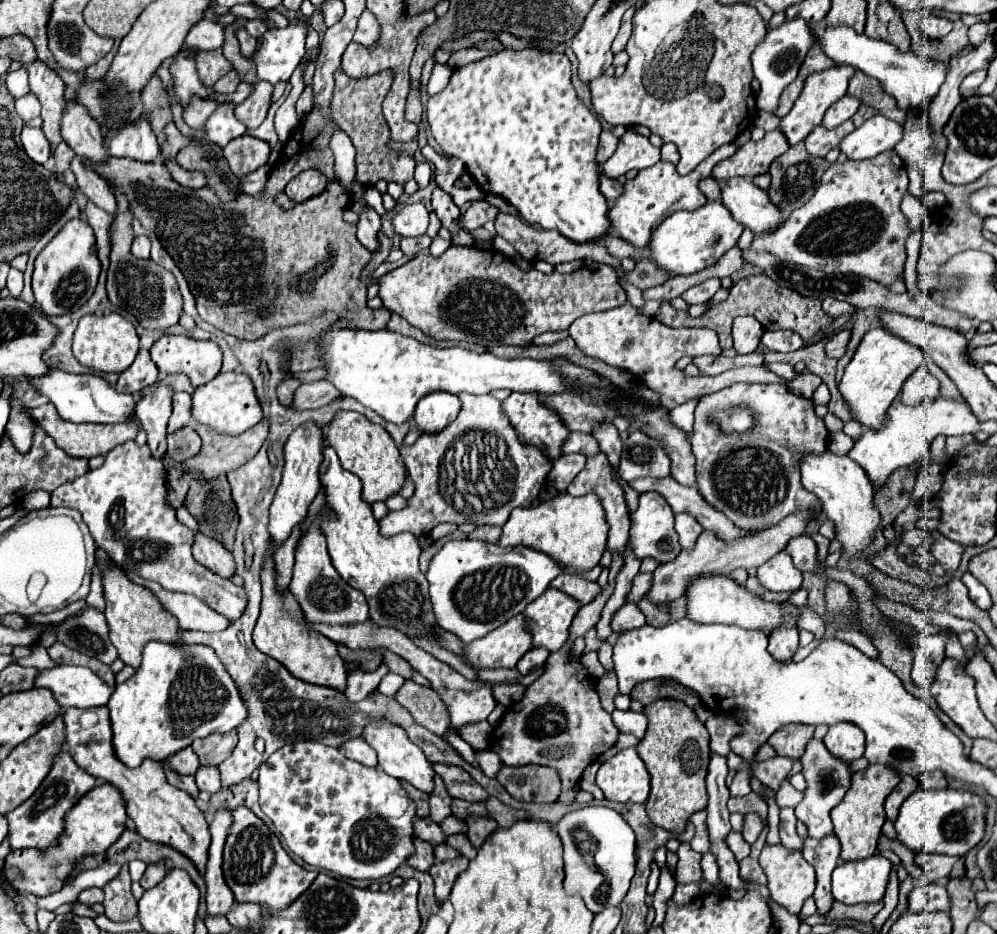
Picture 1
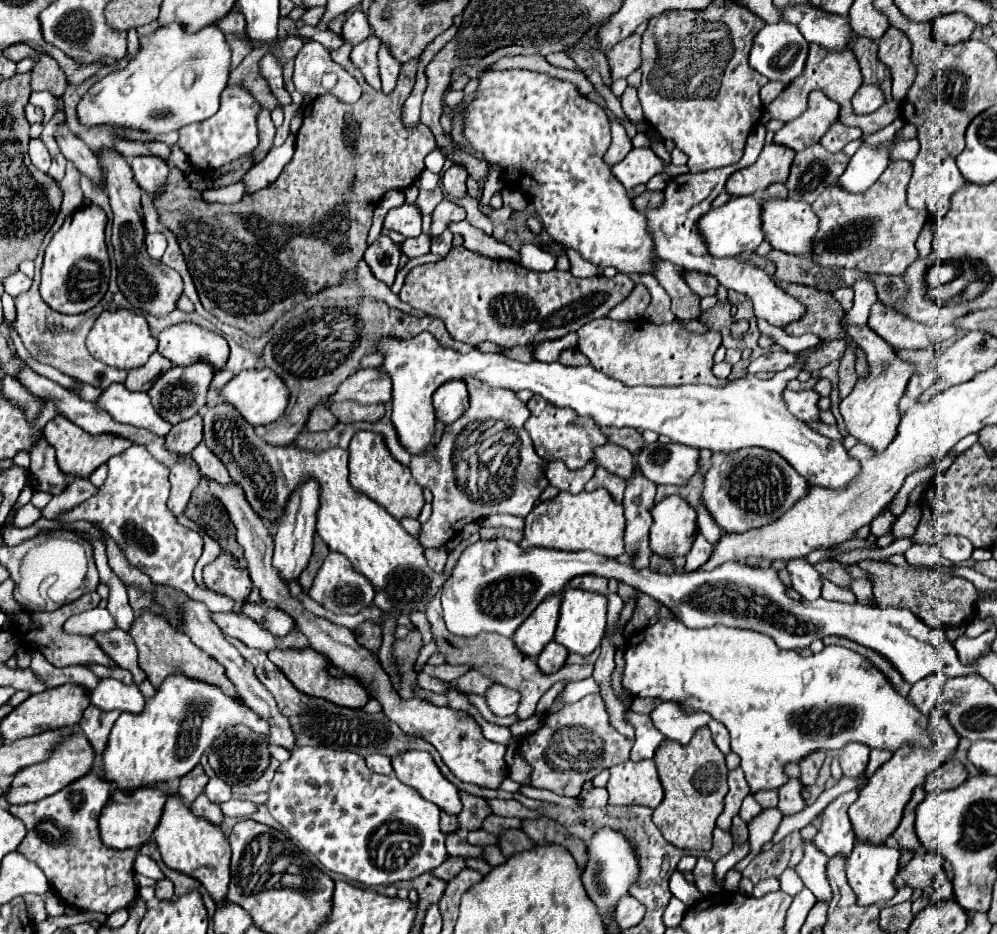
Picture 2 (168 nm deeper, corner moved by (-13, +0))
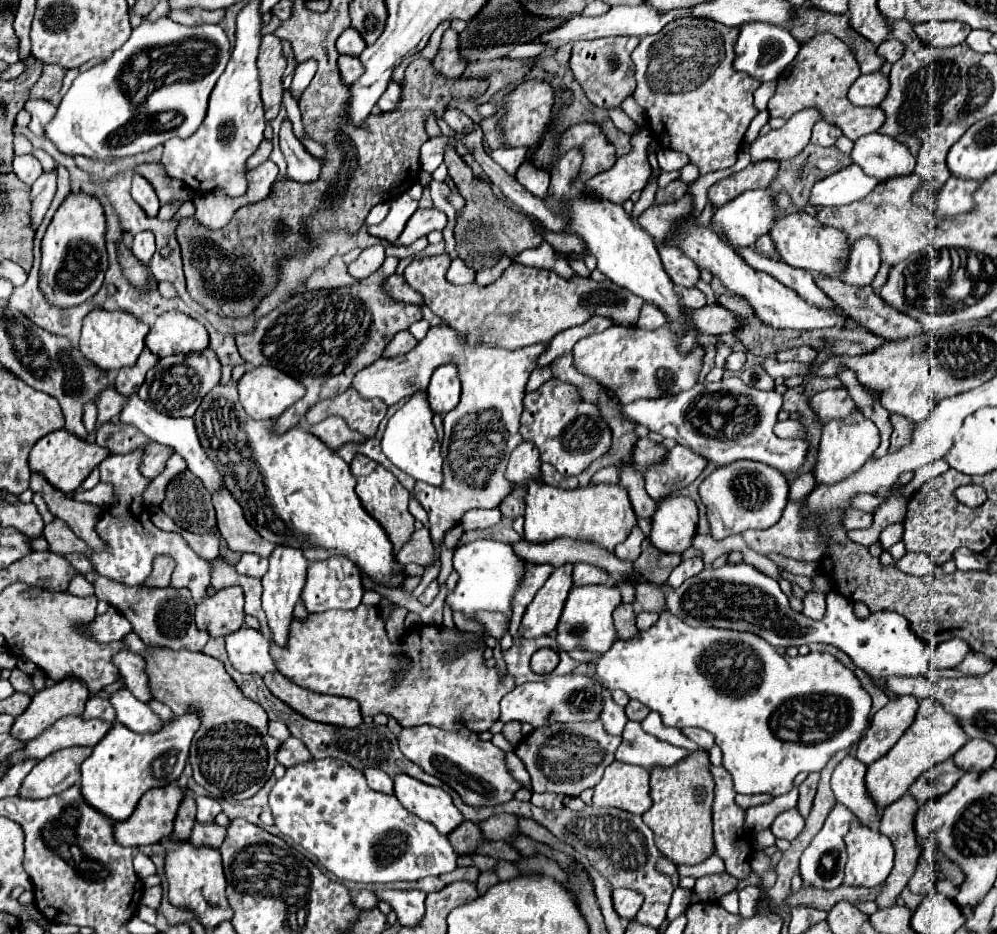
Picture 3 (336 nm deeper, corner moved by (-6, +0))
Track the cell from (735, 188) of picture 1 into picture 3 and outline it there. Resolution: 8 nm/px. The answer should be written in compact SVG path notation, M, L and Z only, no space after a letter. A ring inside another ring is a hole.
M789 211L783 217L777 217L769 237L773 239L775 251L779 257L789 263L791 267L799 267L805 271L815 271L823 275L837 275L841 267L845 265L845 259L849 255L845 245L845 233L827 225L821 225L813 215L807 211Z

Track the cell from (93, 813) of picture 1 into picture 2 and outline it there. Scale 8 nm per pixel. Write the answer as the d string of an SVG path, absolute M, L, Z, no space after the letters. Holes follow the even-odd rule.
M142 787L134 793L126 793L126 795L122 791L114 791L100 815L100 835L102 835L104 845L108 845L112 849L142 847L144 841L148 841L152 831L156 829L156 825L162 817L166 799L168 799L168 795L164 795L162 791L152 789L152 787Z

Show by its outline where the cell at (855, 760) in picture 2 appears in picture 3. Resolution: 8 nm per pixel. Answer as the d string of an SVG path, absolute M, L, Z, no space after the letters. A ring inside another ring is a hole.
M847 755L833 771L831 789L839 803L851 809L861 819L861 823L869 825L871 821L879 821L881 815L865 791L865 771L867 767L855 755Z

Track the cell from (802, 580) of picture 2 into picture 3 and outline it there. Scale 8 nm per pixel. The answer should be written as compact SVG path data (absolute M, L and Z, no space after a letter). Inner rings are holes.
M807 591L803 597L803 613L813 619L821 619L821 615L825 613L825 593Z

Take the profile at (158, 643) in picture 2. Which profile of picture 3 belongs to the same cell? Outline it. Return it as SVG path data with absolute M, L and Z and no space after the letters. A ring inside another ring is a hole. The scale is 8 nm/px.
M147 647L143 659L153 699L169 705L177 715L189 705L201 707L201 729L193 737L189 755L193 779L215 799L245 801L253 797L271 777L277 763L275 753L281 745L281 741L267 735L269 719L263 707L243 695L219 659L201 651Z

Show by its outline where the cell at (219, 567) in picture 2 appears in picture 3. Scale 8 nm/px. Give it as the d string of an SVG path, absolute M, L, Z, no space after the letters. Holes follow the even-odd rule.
M225 587L215 589L213 595L207 595L197 603L195 621L197 627L207 629L213 637L225 637L243 627L243 589Z

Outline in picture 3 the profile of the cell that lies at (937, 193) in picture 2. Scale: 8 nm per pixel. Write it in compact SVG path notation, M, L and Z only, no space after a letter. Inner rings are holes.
M951 176L951 179L939 189L937 203L933 207L935 215L957 215L971 211L973 207L973 193L979 187L979 181L967 181Z

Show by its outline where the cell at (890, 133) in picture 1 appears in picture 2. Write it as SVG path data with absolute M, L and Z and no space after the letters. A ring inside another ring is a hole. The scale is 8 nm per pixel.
M866 143L854 153L850 159L846 171L836 181L838 187L844 187L844 191L860 193L872 187L876 183L878 175L888 167L888 147L882 145L878 149L870 149Z

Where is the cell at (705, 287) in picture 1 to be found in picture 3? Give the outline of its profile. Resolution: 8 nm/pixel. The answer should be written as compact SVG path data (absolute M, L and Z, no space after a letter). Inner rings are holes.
M659 243L659 257L661 257L661 263L663 263L667 275L675 283L675 287L695 287L697 285L697 281L701 277L699 269L681 251L677 251L671 245Z

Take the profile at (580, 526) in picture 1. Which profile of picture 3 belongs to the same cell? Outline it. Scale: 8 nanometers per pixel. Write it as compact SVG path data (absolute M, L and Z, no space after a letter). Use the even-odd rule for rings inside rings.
M525 481L529 491L525 495L525 533L523 537L531 543L549 543L559 537L585 541L613 551L617 543L625 541L637 523L637 515L629 503L627 491L619 485L593 485L579 489L559 489L551 485L539 485Z

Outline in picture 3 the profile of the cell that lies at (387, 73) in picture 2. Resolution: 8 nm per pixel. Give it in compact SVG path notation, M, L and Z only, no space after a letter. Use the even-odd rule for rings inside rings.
M389 81L389 87L387 87L385 95L381 95L381 99L377 101L379 109L381 109L381 111L391 111L391 109L397 105L397 99L399 99L399 95L401 95L401 89L399 89L399 85L397 85L395 81Z

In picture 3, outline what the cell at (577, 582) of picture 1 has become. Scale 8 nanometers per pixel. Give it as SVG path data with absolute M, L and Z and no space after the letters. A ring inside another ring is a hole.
M591 563L573 565L573 585L603 585L609 581L609 573Z

